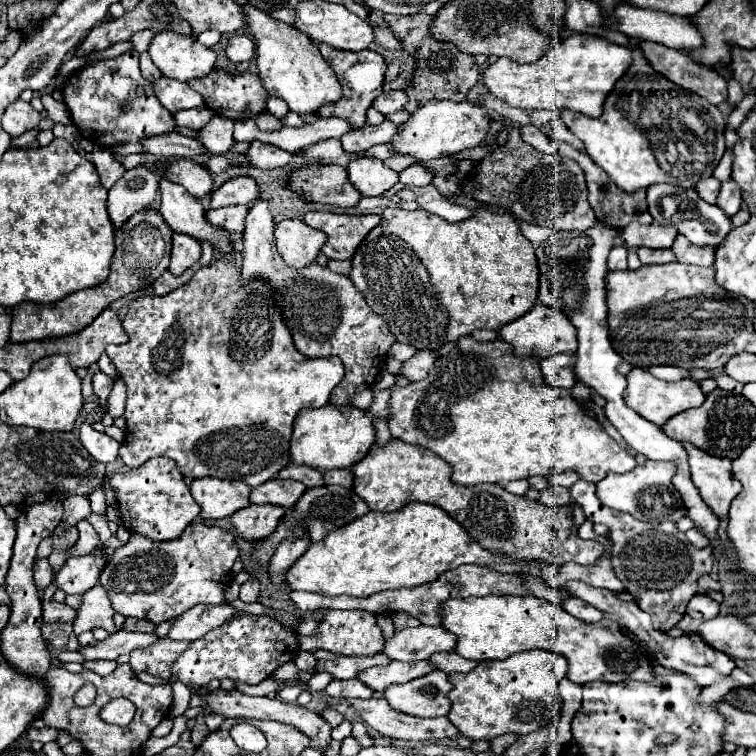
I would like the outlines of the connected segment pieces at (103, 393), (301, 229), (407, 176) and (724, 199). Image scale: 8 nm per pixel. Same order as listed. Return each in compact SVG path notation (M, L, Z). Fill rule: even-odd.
M97 373L95 377L93 377L93 391L95 391L95 395L99 397L99 399L107 399L107 395L109 395L109 391L111 391L111 387L113 387L113 379L111 377L107 377L105 373Z
M285 219L275 225L277 249L285 263L295 269L303 269L317 261L323 243L327 243L327 235L317 229L311 229L305 221Z
M411 165L405 171L399 173L399 181L407 187L421 187L421 185L429 185L431 183L431 173L423 167L423 165Z
M731 177L729 181L721 181L721 193L717 199L717 205L727 211L729 217L733 217L739 209L741 209L741 191L739 191L739 183Z

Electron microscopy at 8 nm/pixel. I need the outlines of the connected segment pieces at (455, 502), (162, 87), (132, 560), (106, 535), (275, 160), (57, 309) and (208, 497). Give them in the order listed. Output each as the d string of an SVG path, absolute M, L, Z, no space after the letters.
M389 439L385 445L375 443L369 453L351 467L351 473L355 477L353 491L369 505L371 511L389 513L411 501L431 503L445 509L455 521L459 521L479 545L507 553L515 559L543 559L553 565L569 561L593 565L603 553L603 545L597 539L585 541L579 537L579 527L573 523L571 507L549 509L545 503L513 495L495 483L471 487L455 485L451 481L451 467L443 459L425 447L411 445L401 439Z
M159 77L153 83L153 89L159 103L171 113L203 105L203 97L197 91L193 91L187 83L181 83L169 77Z
M191 523L185 527L181 537L171 541L151 541L143 537L141 533L131 533L129 541L107 557L107 563L99 575L99 583L109 593L111 605L117 613L125 617L137 617L153 621L155 625L179 617L183 611L207 603L207 605L219 605L223 603L223 591L229 585L229 571L239 555L235 537L229 531L223 531L219 527L205 527L201 523Z
M91 514L85 519L92 524L98 533L101 544L104 544L111 537L106 514Z
M253 139L249 143L249 149L245 153L239 153L237 159L241 163L247 163L247 165L253 165L259 169L277 169L277 167L289 165L295 159L295 155L291 155L271 143L261 143L261 141Z
M149 207L141 213L135 213L129 221L125 221L115 231L117 249L115 249L115 257L113 257L113 265L111 265L111 273L109 273L107 281L103 285L71 293L65 299L51 303L51 305L25 301L25 303L13 307L9 341L23 343L23 341L37 341L37 339L45 339L45 337L61 337L61 335L77 333L83 325L89 325L113 301L149 287L169 267L171 233L173 231L167 227L165 219L155 209Z
M203 477L191 481L191 495L201 505L203 519L223 519L235 511L249 507L251 487L243 481L227 481Z

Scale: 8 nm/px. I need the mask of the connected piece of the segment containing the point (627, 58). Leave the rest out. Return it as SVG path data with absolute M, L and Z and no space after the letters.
M571 33L533 63L517 63L511 57L499 57L497 63L483 71L483 83L487 85L489 93L513 107L549 109L553 113L571 109L587 117L597 117L601 115L605 97L629 71L631 63L631 49L625 45L609 43L609 39L603 39L601 35Z

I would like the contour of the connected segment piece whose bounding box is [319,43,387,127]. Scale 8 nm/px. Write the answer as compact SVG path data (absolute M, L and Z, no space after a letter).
M325 43L319 45L319 51L321 51L323 59L331 65L331 69L335 71L335 75L343 87L343 97L339 99L339 103L335 103L335 107L325 107L325 111L319 115L321 117L341 117L349 123L355 123L357 127L363 127L367 109L371 107L373 99L383 93L383 77L387 71L387 63L385 63L383 55L377 55L369 49L365 49L361 53L351 53L351 51L329 47Z

